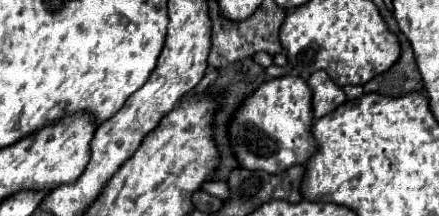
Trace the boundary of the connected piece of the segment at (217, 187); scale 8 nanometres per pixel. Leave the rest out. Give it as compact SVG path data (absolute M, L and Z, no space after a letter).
M210 180L210 182L204 182L202 184L202 190L206 190L206 192L210 192L212 196L218 196L218 198L222 198L222 196L226 196L226 182L222 182L222 180Z

